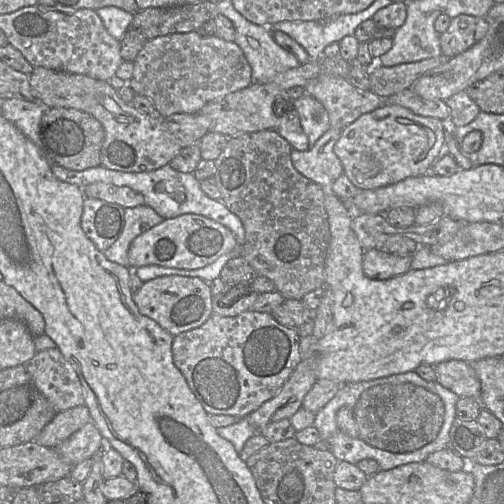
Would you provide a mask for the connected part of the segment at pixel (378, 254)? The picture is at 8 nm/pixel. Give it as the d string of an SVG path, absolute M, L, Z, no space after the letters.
M380 249L364 250L362 268L364 274L376 280L402 275L411 269L412 255L396 255Z

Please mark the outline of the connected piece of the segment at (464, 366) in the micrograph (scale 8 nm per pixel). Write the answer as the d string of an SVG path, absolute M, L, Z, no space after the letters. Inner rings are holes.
M447 360L434 365L437 382L459 397L479 400L481 383L471 363Z

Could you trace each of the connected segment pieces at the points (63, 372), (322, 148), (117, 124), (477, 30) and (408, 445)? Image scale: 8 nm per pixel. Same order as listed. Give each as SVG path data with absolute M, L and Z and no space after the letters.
M57 347L36 352L25 367L37 390L57 413L84 405L84 388Z
M329 127L312 148L305 151L291 150L294 168L326 190L344 173L342 163L334 153L341 131L339 128Z
M34 67L29 75L35 99L48 107L74 108L91 114L103 126L105 139L101 149L101 166L123 172L149 172L169 164L181 145L156 114L147 114L124 102L116 89L104 80L83 74Z
M461 14L451 19L449 27L440 34L441 53L446 58L452 58L479 42L487 33L490 26L488 19Z
M410 382L381 384L362 392L353 408L353 416L359 438L368 445L393 453L407 453L437 437L444 420L444 404L437 394Z

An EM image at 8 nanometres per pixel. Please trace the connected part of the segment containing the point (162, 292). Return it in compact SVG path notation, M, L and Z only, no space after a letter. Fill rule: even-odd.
M161 276L144 282L133 294L139 312L157 322L172 336L201 326L213 314L211 294L208 283L198 277Z

